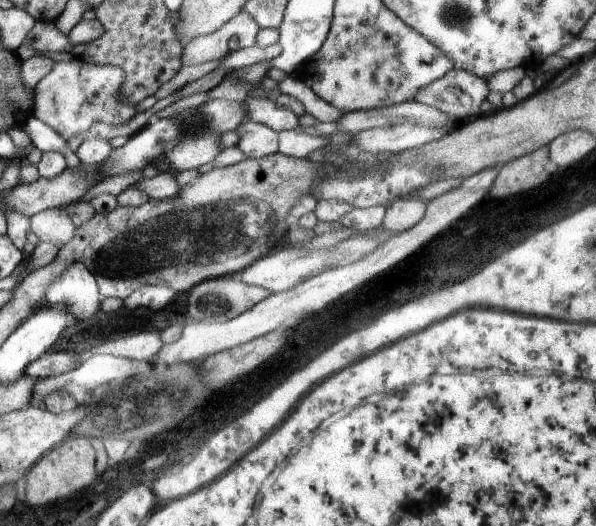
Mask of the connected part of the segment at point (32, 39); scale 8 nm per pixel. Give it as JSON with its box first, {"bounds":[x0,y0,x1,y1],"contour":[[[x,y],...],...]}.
{"bounds":[23,21,71,52],"contour":[[[35,21],[25,33],[23,43],[31,45],[35,52],[69,52],[71,44],[55,27],[54,21]]]}

